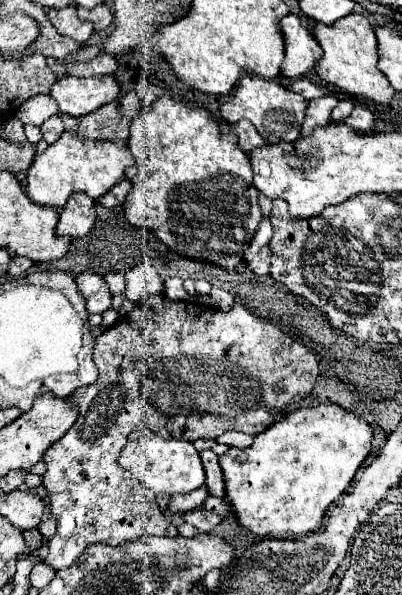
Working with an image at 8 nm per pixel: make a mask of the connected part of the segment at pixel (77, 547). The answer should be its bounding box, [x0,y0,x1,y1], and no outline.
[32,293,318,571]

